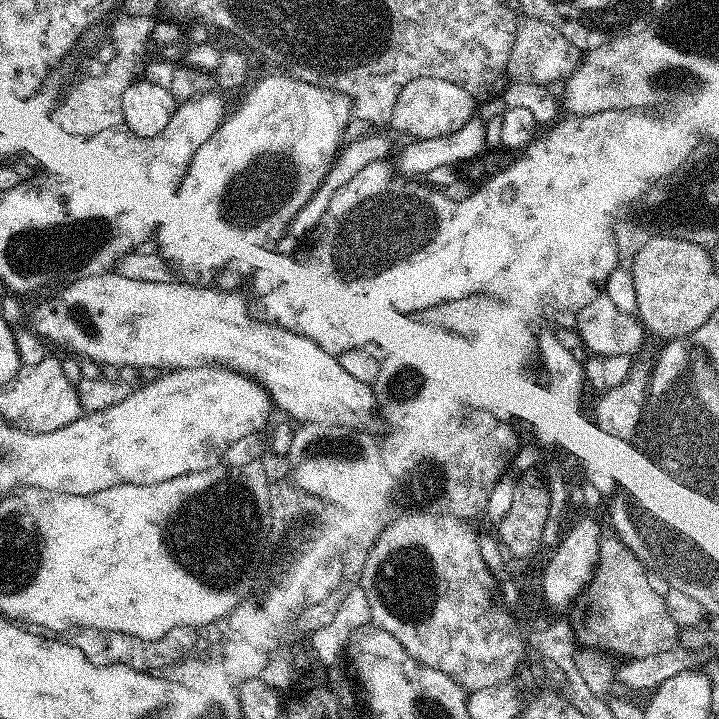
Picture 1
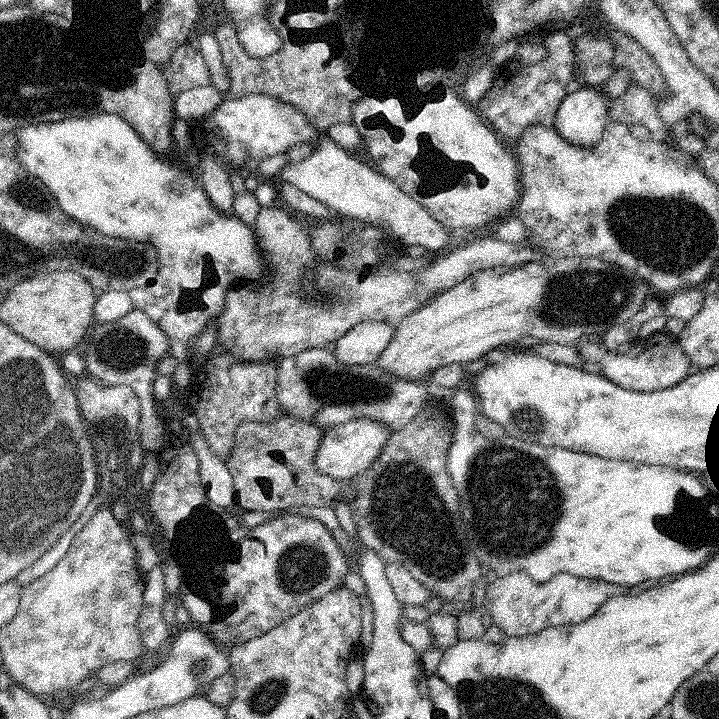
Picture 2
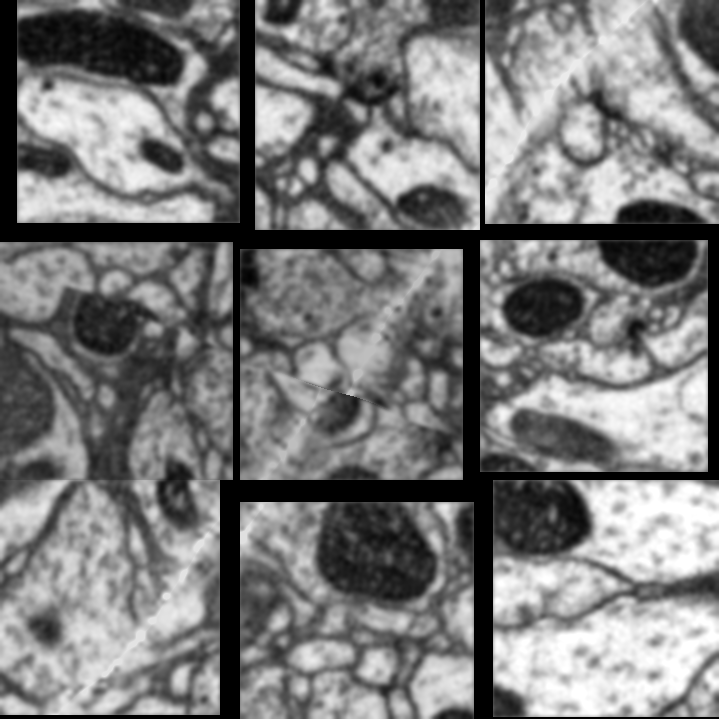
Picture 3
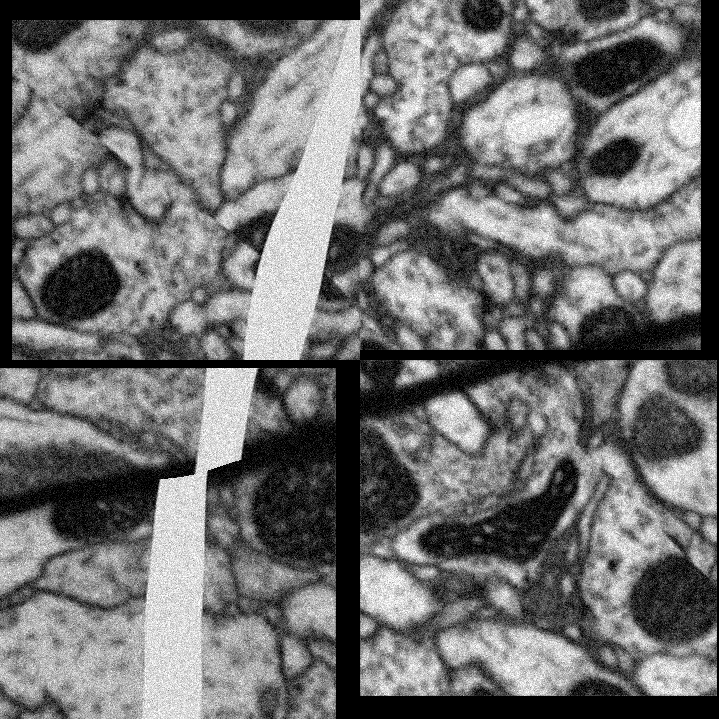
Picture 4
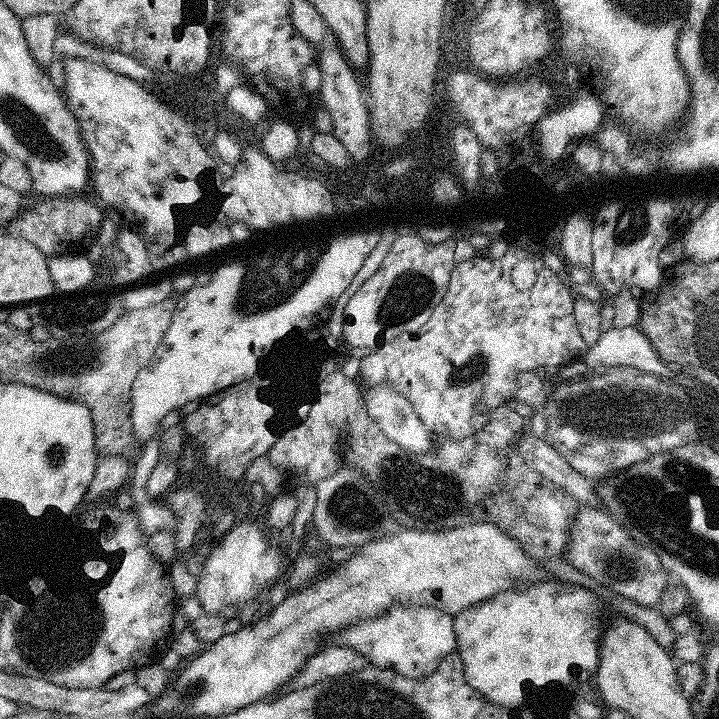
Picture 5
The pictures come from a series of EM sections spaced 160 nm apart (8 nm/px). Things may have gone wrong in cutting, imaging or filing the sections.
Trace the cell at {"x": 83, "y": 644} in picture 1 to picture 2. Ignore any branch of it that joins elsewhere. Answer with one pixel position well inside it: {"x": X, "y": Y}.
{"x": 520, "y": 609}

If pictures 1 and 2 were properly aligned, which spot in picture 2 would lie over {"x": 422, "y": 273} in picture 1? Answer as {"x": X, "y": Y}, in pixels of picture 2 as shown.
{"x": 311, "y": 292}

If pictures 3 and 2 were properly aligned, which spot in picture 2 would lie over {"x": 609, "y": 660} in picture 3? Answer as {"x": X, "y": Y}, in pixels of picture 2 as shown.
{"x": 601, "y": 660}

